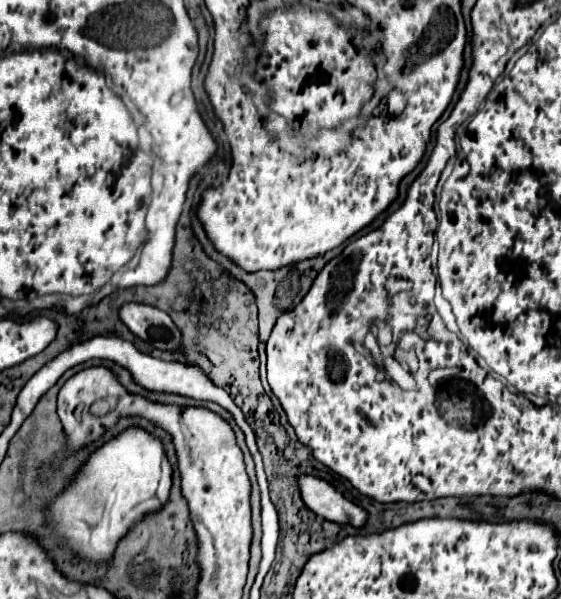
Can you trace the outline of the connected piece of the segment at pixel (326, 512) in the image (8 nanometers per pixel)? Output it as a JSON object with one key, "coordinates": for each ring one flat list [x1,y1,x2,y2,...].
{"coordinates":[[300,476,300,492,304,504,324,520,364,528,368,512,348,502,332,484,314,476]]}

